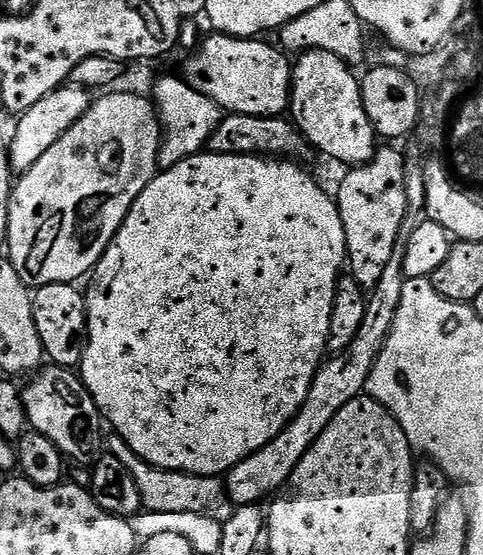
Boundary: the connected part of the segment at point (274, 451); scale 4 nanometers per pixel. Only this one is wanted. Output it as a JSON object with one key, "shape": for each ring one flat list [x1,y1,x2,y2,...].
{"shape":[[397,245,394,249,394,257,390,257,386,270,382,272,382,281,378,281,378,285,374,285,367,292,366,317,362,317,358,337,354,337,354,341,350,341,350,345,346,345,344,351,335,352,316,372,314,381,310,385,310,393,301,405,300,412,290,420,287,427,280,430,278,437,274,437,274,441,270,441,265,447,258,449,250,457,243,459,237,467,227,472,226,490,232,504,236,507,245,507,251,503,263,504,264,499,271,500,287,484,298,461,306,457,310,445,318,441,326,425,330,425,330,421,334,421,336,414,350,401,361,398,365,394,370,373,394,325,398,305,402,305,404,280,404,248]]}

